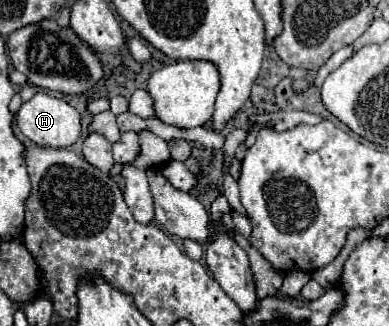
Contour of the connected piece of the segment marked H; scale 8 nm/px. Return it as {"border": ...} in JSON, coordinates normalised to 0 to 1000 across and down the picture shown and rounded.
{"border":[[[113,282],[87,288],[72,313],[51,325],[51,337],[41,344],[41,380],[67,423],[77,423],[87,442],[113,454],[175,454],[206,417],[206,350],[195,344],[195,331]]]}

